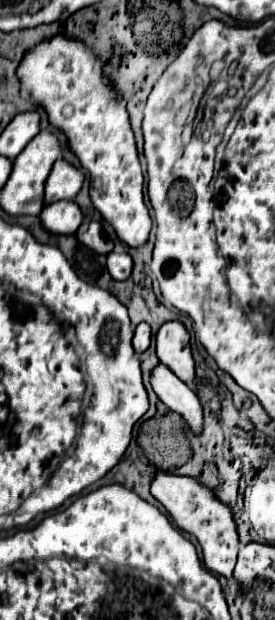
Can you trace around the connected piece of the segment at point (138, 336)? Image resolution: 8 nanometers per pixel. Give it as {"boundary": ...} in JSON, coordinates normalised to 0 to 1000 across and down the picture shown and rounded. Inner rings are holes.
{"boundary":[[[531,519],[502,523],[495,526],[495,535],[487,535],[487,548],[480,548],[480,558],[502,571],[531,568],[538,558],[545,558],[545,526]]]}

